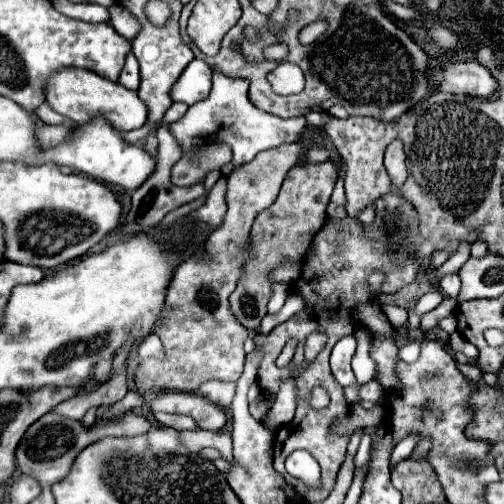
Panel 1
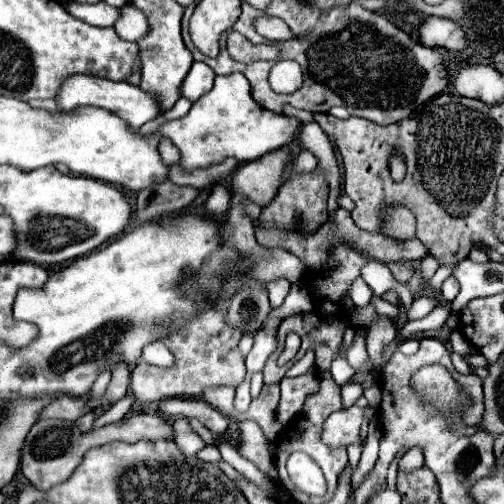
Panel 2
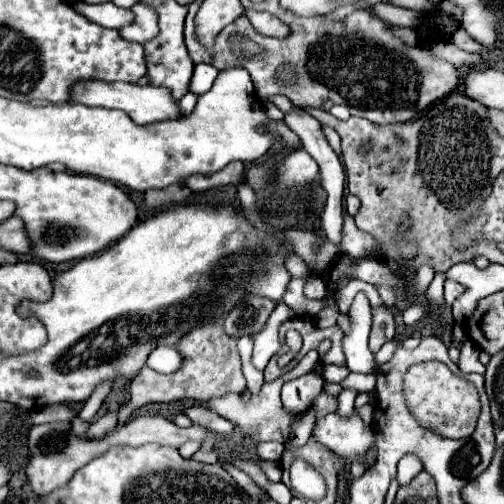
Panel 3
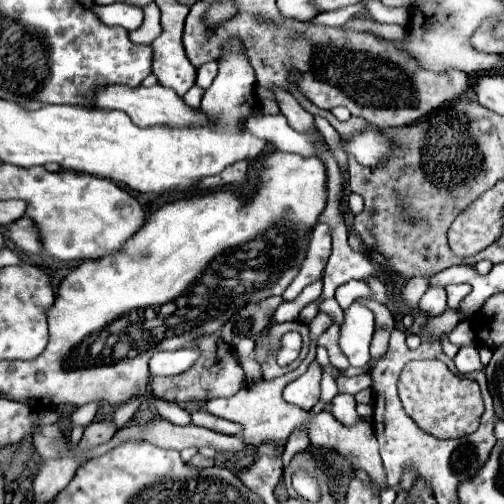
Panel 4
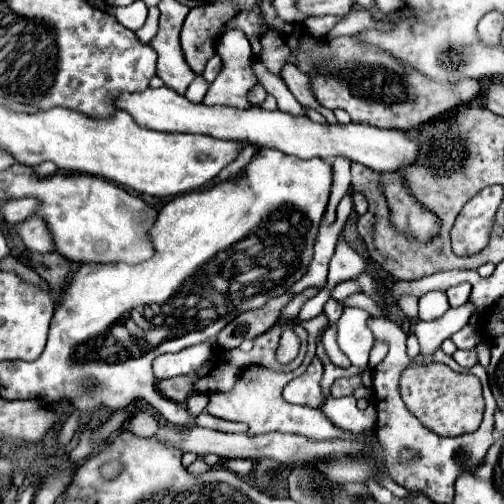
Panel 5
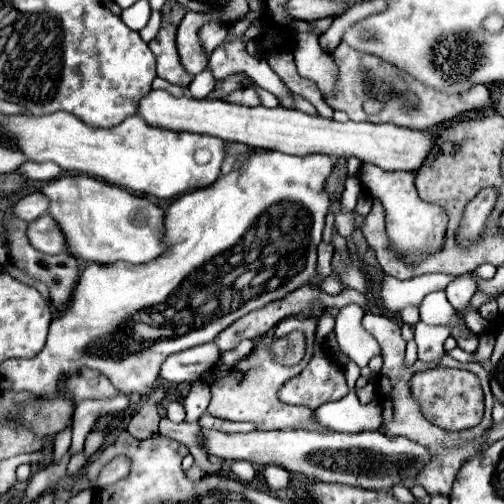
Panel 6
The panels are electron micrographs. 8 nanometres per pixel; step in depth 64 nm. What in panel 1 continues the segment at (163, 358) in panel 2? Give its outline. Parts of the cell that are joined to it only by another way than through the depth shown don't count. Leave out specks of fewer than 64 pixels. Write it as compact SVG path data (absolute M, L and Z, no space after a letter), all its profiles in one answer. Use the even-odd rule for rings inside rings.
M148 334L148 336L142 338L140 344L136 346L136 354L138 354L140 360L150 358L150 356L154 356L154 358L162 358L162 356L164 356L164 350L162 350L162 342L160 342L160 338L158 338L156 334Z

